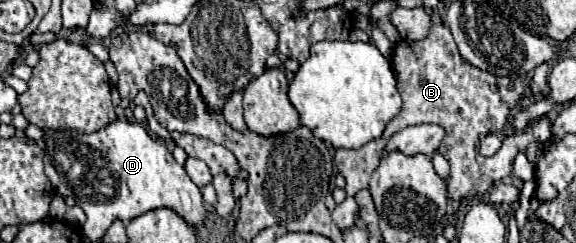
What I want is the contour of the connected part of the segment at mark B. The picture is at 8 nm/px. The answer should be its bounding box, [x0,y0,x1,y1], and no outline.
[334,23,550,201]

